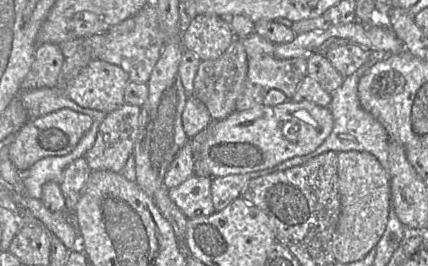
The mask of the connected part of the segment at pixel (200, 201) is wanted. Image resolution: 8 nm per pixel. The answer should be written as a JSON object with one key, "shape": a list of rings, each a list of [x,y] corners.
{"shape":[[[192,175],[169,190],[170,199],[188,219],[209,216],[215,212],[211,196],[212,179]]]}

